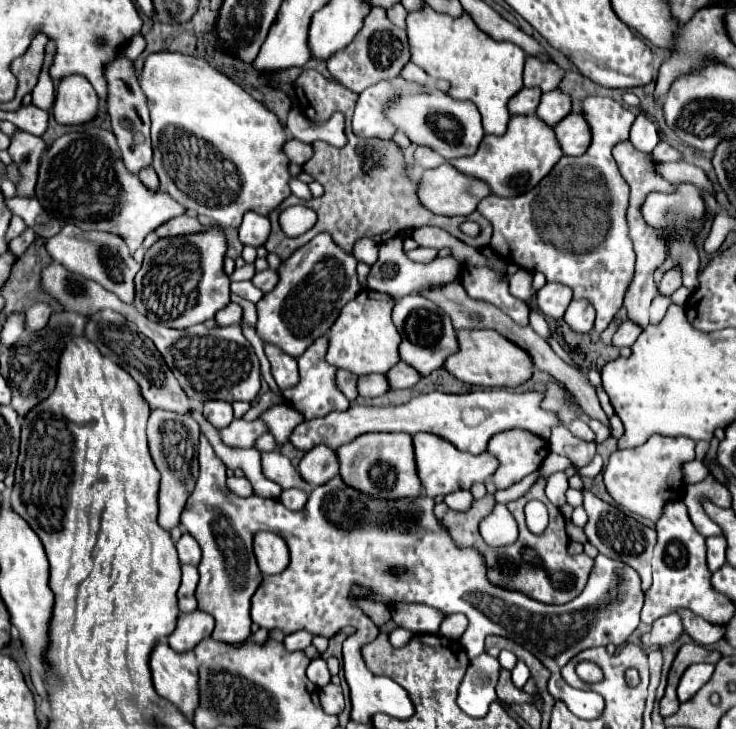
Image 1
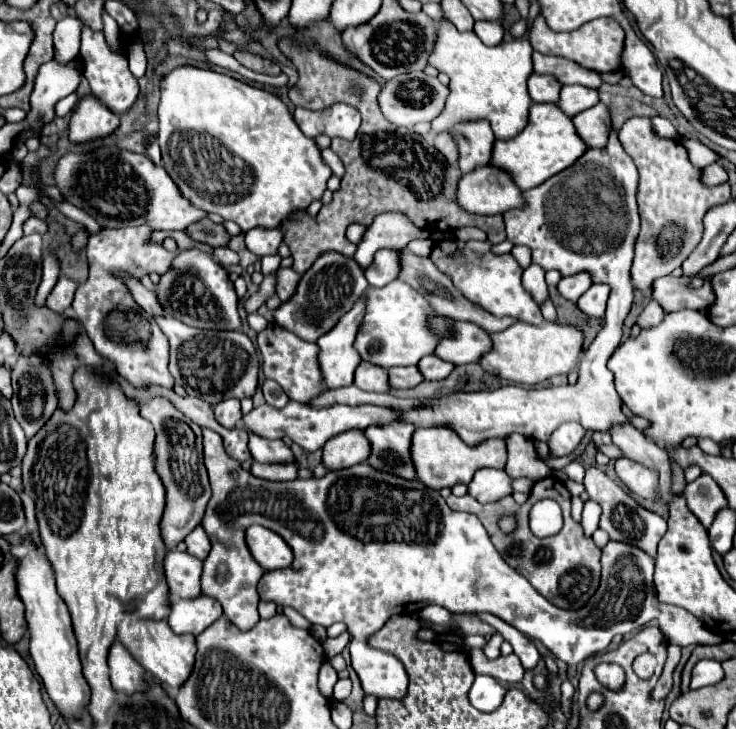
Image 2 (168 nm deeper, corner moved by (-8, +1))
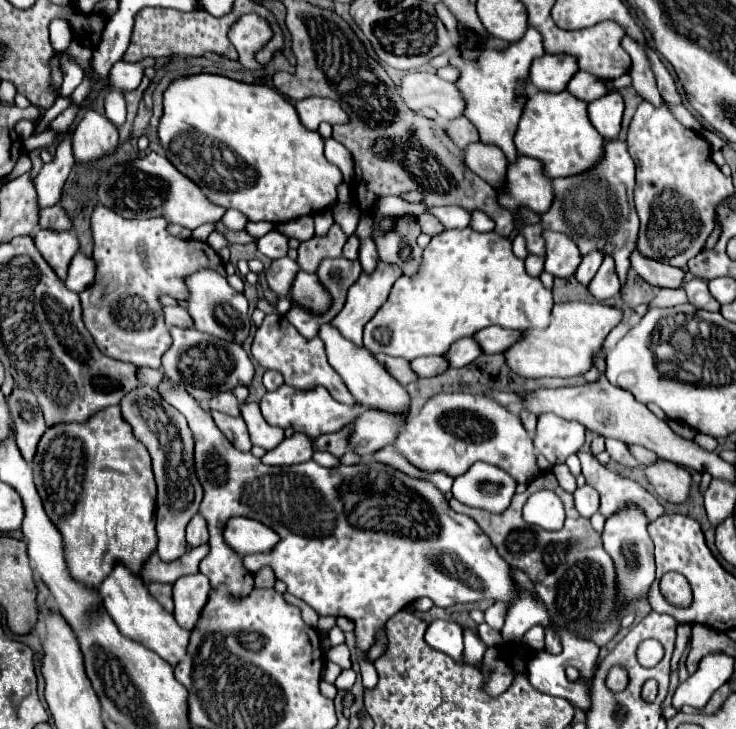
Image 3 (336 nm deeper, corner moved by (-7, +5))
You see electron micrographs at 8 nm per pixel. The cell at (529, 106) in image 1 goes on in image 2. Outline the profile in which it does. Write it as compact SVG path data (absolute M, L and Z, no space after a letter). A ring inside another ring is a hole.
M533 72L527 84L529 84L529 94L533 102L557 102L559 100L561 82L555 76Z

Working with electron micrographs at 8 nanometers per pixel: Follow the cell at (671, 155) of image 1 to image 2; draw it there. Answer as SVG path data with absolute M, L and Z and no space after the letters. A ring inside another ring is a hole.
M683 140L683 146L687 148L687 152L691 156L691 162L697 164L697 168L705 168L711 162L719 160L719 154L713 152L711 148L707 148L705 144L701 144L699 140Z

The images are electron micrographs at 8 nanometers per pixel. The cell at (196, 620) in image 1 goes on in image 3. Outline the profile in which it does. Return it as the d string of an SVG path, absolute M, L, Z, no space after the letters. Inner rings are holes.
M192 574L176 580L174 584L174 618L176 622L192 630L208 602L212 586L204 574Z

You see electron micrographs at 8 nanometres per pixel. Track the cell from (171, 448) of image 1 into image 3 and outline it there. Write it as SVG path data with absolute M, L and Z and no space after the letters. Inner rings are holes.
M144 386L136 392L128 392L120 402L124 420L132 426L134 436L148 448L152 458L152 470L158 484L156 500L156 534L158 534L158 556L162 560L176 560L186 552L184 530L204 498L204 488L194 470L194 438L182 414L178 414L158 390Z

